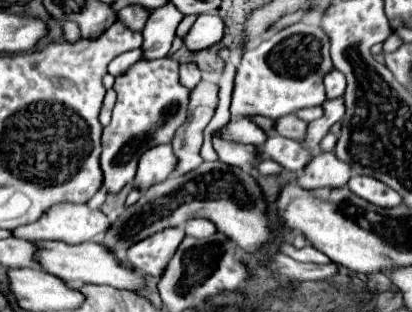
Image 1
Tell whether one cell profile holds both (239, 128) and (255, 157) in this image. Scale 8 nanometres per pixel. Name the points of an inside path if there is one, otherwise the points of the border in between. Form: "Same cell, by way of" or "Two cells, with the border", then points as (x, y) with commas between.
Two cells, with the border (216, 131), (219, 138), (223, 138), (223, 140), (236, 142), (239, 144), (250, 144), (262, 147)

